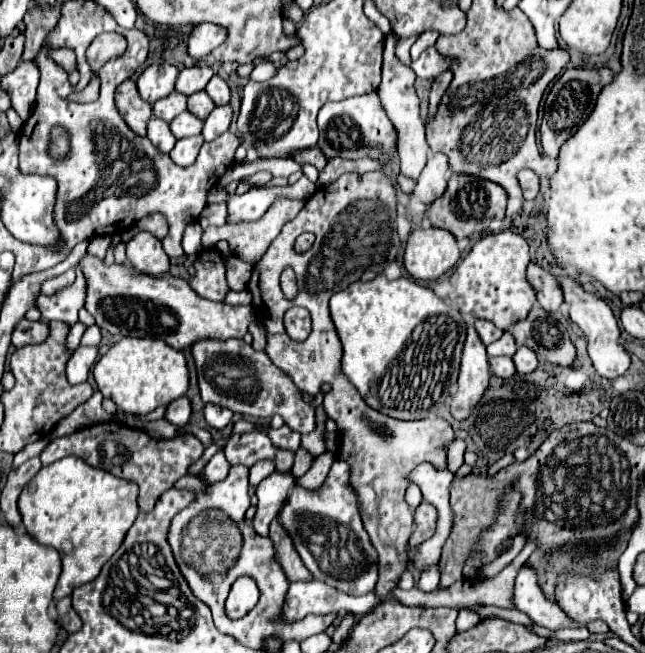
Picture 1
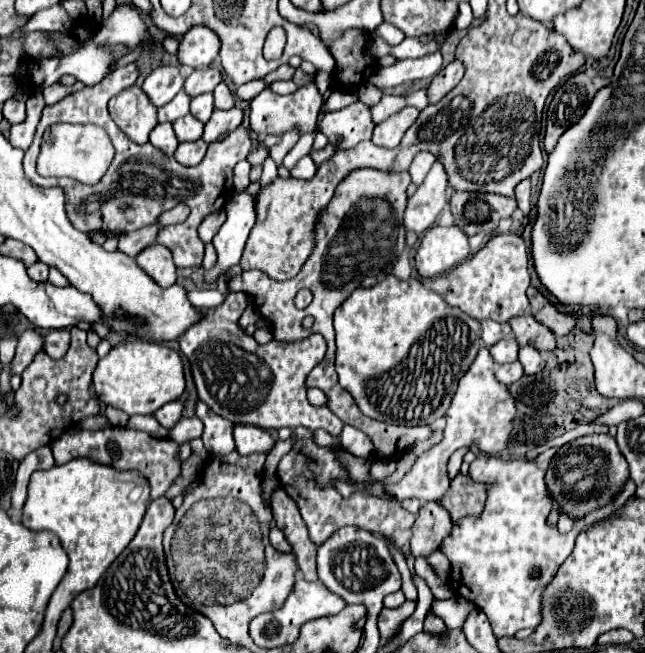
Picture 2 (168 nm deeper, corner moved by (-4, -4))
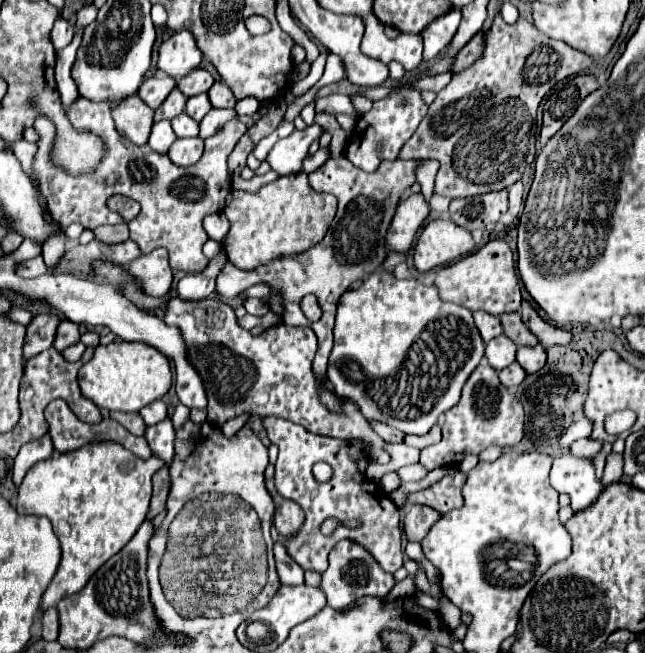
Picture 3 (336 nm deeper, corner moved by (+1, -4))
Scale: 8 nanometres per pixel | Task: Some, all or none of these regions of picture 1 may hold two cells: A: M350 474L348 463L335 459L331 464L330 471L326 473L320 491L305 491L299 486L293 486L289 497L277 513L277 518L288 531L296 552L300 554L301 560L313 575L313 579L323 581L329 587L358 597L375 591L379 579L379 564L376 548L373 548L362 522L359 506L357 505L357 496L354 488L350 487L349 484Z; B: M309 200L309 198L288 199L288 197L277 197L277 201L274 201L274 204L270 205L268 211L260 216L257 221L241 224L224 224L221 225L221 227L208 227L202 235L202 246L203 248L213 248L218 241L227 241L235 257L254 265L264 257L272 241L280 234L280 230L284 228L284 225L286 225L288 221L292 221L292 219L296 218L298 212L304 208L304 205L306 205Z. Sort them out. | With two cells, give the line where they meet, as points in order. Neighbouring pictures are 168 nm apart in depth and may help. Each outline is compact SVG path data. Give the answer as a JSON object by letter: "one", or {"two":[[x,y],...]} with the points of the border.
{"A":"one","B":"one"}

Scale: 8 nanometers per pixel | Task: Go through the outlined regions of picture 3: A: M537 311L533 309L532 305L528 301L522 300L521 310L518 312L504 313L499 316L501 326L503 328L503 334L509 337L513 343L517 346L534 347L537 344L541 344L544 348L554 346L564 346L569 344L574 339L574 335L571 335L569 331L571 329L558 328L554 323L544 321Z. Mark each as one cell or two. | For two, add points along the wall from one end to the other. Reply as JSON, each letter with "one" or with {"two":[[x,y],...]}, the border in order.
{"A":{"two":[[519,311],[522,322],[538,343]]}}

